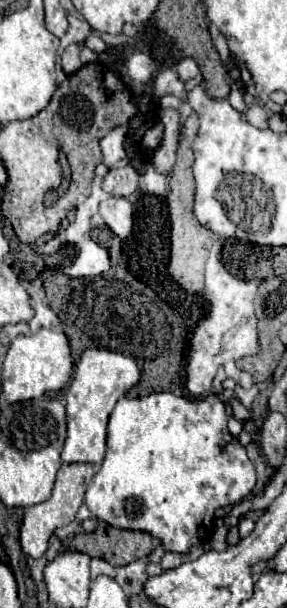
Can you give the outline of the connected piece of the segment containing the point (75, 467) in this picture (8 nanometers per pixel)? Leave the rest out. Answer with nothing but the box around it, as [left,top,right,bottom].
[20,464,94,558]

